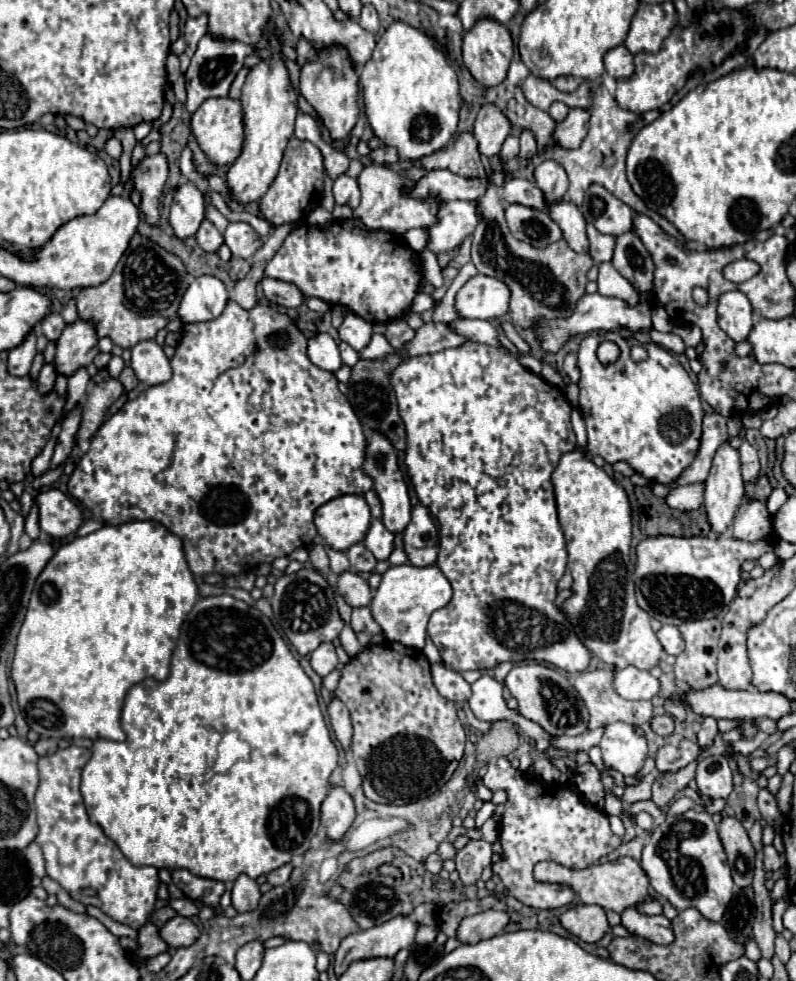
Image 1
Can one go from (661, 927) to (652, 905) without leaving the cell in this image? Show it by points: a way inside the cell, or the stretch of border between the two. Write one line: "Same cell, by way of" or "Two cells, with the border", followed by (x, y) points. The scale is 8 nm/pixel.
Two cells, with the border (635, 907), (641, 914), (645, 914), (645, 916), (658, 916), (662, 913)

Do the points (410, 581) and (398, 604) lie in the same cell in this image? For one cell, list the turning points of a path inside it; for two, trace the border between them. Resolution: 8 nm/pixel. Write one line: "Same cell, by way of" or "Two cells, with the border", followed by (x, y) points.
Same cell, by way of (397, 590)

